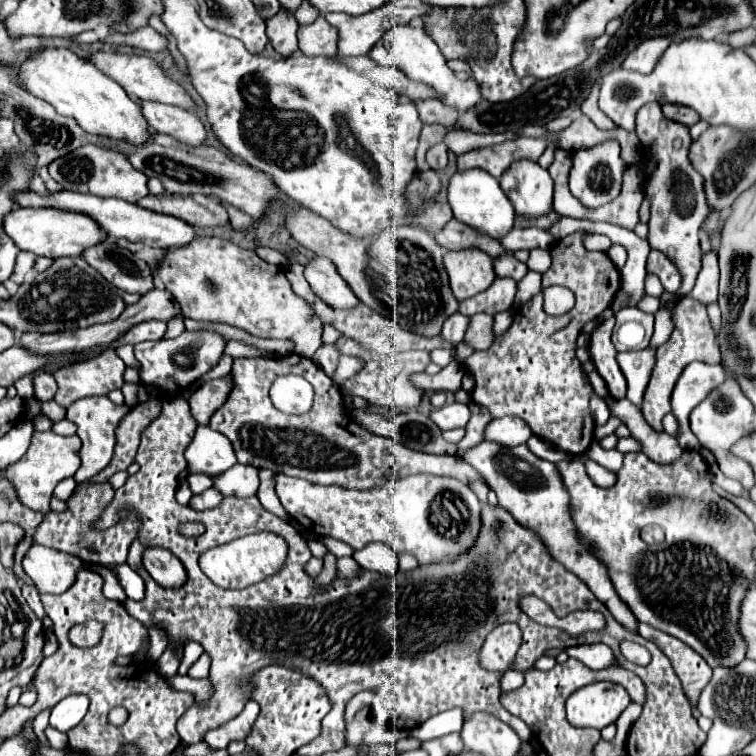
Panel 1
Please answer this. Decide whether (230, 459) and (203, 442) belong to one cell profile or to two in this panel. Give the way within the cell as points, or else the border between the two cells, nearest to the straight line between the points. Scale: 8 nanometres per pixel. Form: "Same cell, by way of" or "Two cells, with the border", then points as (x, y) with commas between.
Same cell, by way of (222, 451)

